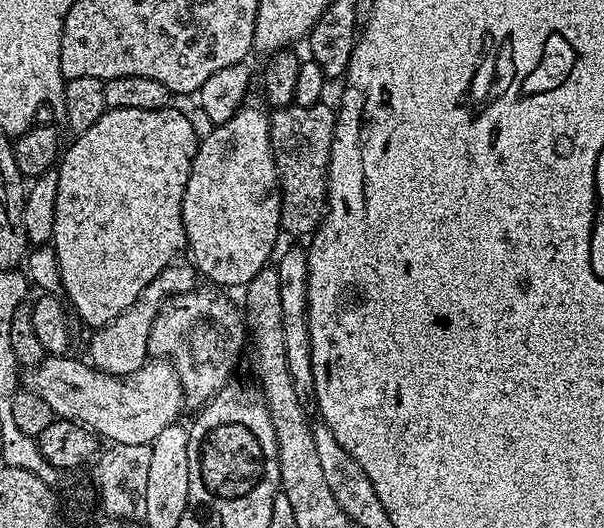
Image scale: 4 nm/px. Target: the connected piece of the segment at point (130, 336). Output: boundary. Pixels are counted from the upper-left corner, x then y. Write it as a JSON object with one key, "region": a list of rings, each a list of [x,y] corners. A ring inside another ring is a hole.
{"region":[[[175,263],[164,267],[164,271],[160,271],[160,275],[156,275],[156,279],[152,279],[152,283],[148,283],[144,291],[140,291],[136,303],[132,303],[128,311],[116,315],[112,323],[101,325],[89,334],[91,337],[88,361],[93,368],[113,377],[130,377],[142,369],[150,357],[148,335],[152,332],[152,323],[156,323],[156,315],[162,310],[162,306],[179,295],[193,294],[199,284],[197,281],[200,281],[200,274],[193,264],[182,264]]]}

